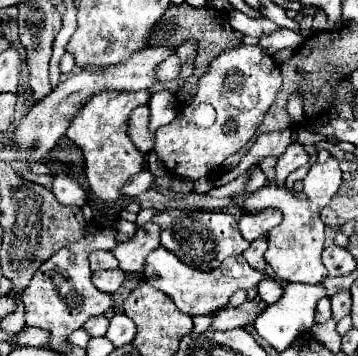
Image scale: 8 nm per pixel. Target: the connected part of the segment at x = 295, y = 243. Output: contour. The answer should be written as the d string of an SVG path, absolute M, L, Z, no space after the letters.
M330 156L324 164L314 162L310 166L310 174L304 180L304 198L296 198L288 188L280 186L264 186L252 194L248 194L242 206L244 214L256 214L268 208L278 208L282 212L282 224L273 228L268 234L268 249L264 258L268 266L276 272L278 278L286 282L306 282L318 284L322 278L328 276L320 254L324 244L324 224L320 220L320 210L330 202L330 198L338 192L342 184L342 170L340 160Z

